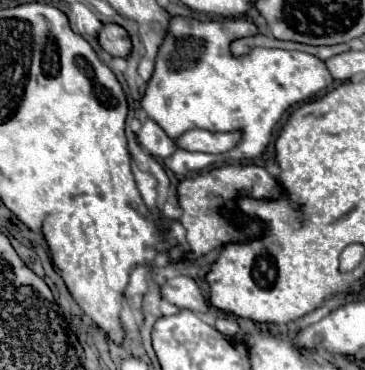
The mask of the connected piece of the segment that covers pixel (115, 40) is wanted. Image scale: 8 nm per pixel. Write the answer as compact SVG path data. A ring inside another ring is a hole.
M115 23L103 25L99 33L99 45L111 55L111 57L127 57L131 53L131 39L129 33Z

